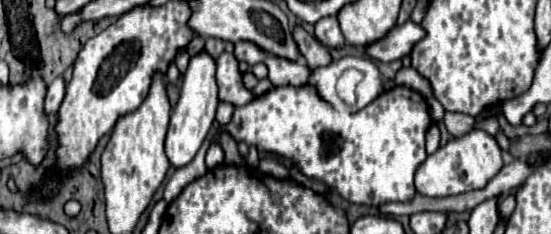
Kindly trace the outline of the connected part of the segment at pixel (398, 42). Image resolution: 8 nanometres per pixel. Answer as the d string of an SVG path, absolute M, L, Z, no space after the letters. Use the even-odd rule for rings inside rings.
M407 21L403 25L395 25L385 37L381 37L375 43L367 45L365 53L371 59L377 59L377 61L395 61L395 59L401 59L403 55L409 55L409 49L423 35L425 33L417 23Z

